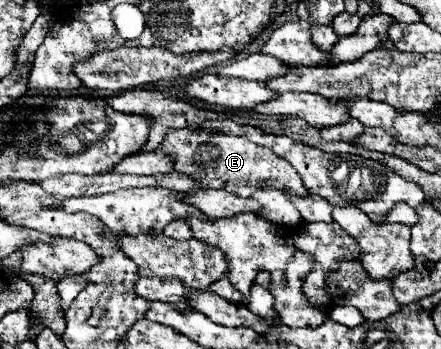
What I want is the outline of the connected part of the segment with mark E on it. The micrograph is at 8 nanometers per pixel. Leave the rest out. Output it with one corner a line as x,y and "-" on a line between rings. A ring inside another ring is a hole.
182,128
168,132
160,148
174,156
176,172
194,176
194,180
198,180
202,188
222,188
242,198
248,198
256,190
270,190
270,188
290,190
298,196
304,196
308,192
300,176
284,158
276,156
270,148
252,144
248,138
242,136
204,132
200,128

